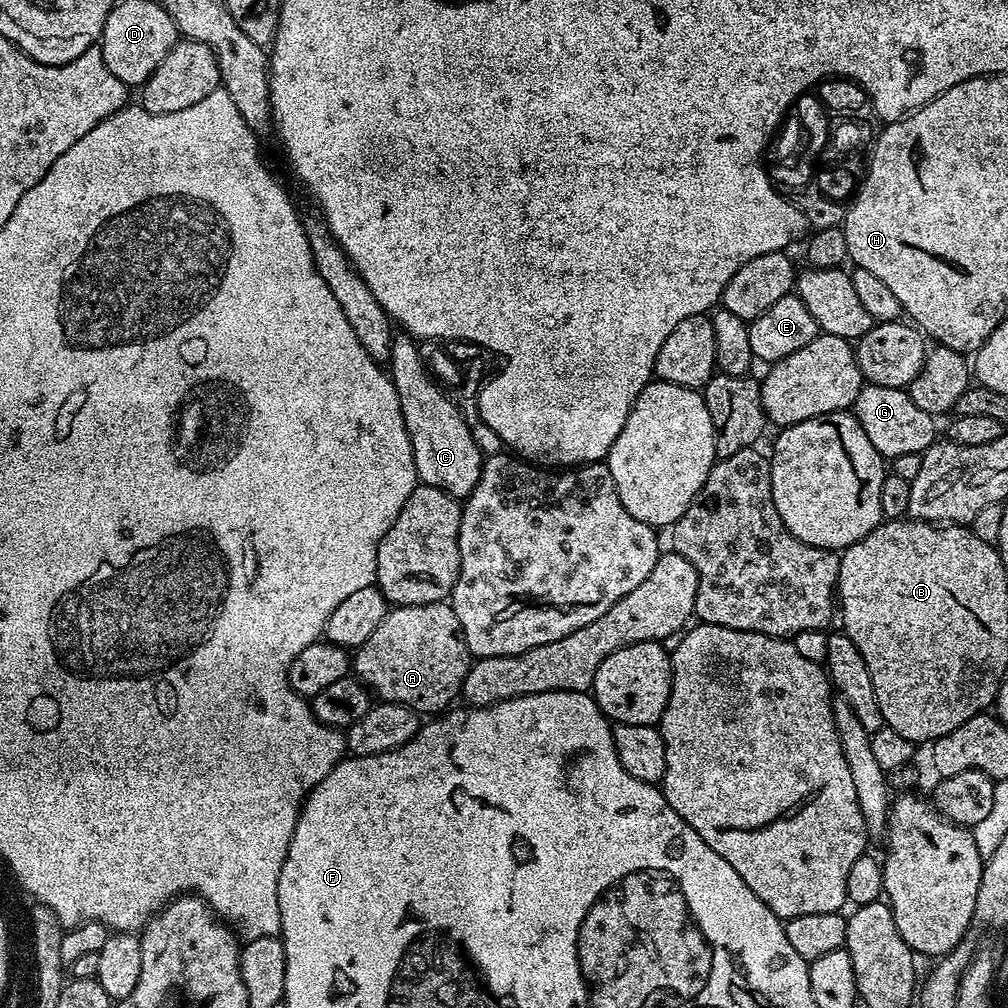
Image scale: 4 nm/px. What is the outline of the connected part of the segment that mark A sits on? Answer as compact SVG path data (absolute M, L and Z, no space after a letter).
M448 602L393 607L386 618L378 622L374 634L370 634L370 638L366 638L366 642L362 642L354 652L355 675L383 703L401 704L421 714L443 713L453 703L451 700L461 695L469 663L470 653L464 641L462 626L458 622L458 614L454 614Z

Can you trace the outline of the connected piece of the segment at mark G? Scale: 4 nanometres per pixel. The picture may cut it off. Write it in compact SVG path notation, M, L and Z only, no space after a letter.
M865 383L860 389L854 405L854 415L862 430L866 430L866 438L874 445L881 456L891 458L902 454L923 452L937 439L937 421L926 410L914 406L907 391L902 388L887 388L877 384Z

